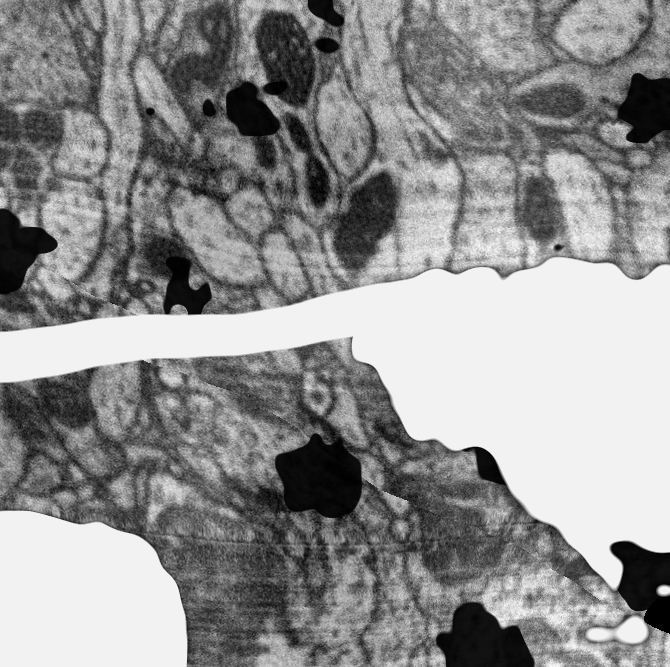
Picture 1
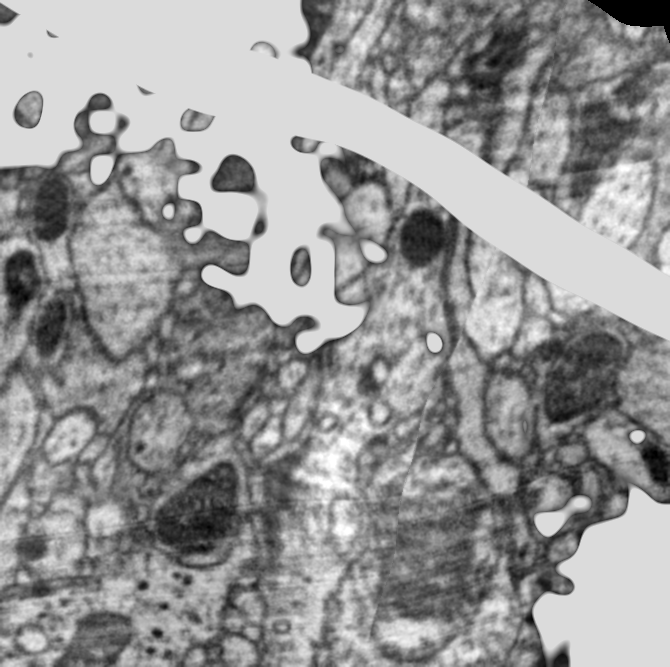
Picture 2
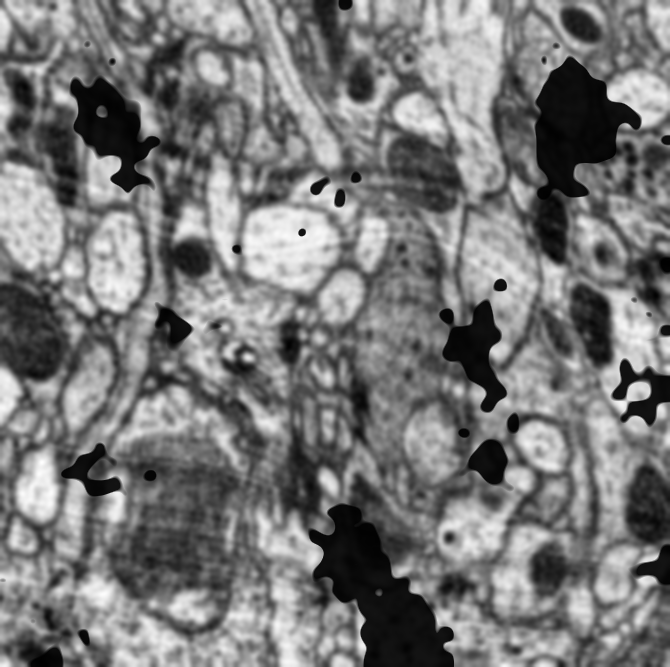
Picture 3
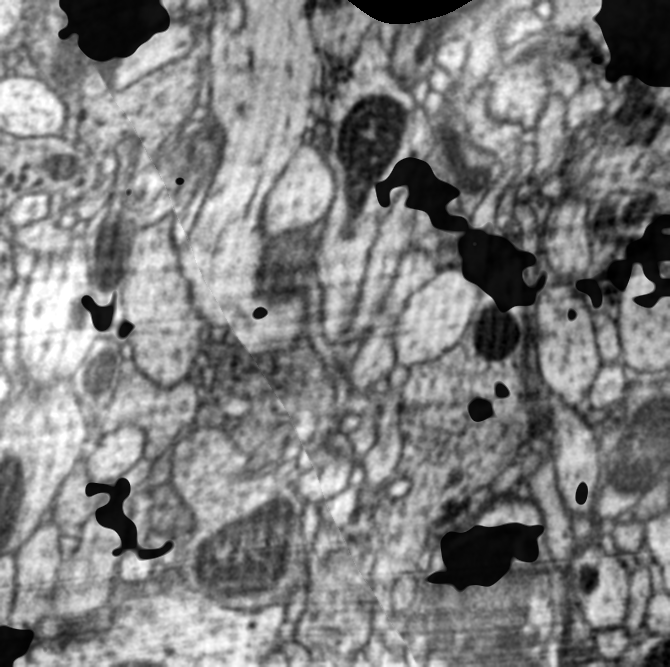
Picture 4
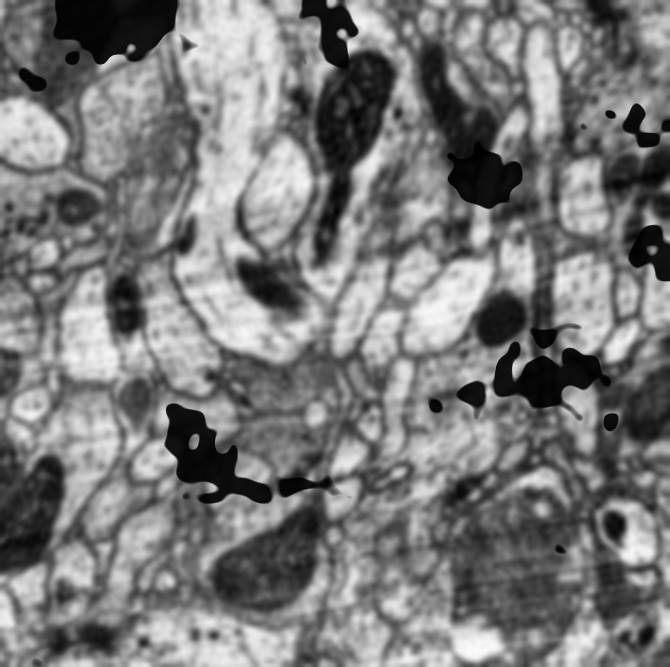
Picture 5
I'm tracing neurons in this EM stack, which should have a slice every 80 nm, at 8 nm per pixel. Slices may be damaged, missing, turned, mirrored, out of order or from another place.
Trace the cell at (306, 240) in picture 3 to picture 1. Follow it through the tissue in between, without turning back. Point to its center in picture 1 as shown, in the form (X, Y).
(200, 223)

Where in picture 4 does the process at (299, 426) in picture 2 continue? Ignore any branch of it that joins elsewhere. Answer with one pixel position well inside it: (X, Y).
(381, 461)

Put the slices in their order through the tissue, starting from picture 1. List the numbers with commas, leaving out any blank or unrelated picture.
1, 5, 4, 2, 3

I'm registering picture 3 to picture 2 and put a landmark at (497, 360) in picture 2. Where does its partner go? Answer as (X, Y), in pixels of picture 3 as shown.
(108, 315)

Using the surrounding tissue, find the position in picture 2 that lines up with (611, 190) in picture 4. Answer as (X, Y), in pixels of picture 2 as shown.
(594, 69)

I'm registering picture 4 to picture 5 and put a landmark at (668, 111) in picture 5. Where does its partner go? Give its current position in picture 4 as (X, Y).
(662, 162)

